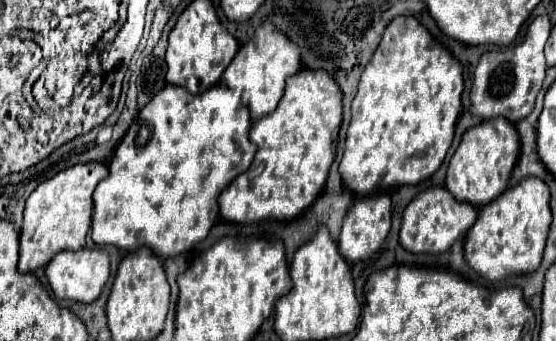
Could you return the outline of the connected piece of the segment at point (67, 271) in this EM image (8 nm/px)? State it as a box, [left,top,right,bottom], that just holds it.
[46,248,110,304]

